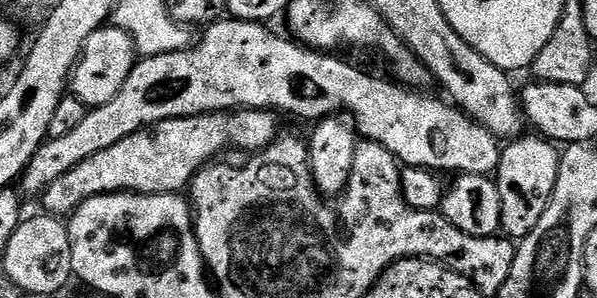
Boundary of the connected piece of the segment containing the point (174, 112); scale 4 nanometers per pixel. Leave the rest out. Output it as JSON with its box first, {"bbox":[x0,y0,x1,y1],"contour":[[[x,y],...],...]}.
{"bbox":[22,17,501,196],"contour":[[[221,17],[215,23],[207,24],[203,28],[204,36],[184,50],[141,58],[130,77],[126,77],[126,85],[122,85],[114,101],[106,101],[106,105],[91,108],[87,117],[72,132],[65,133],[57,139],[48,139],[38,149],[38,153],[22,176],[25,189],[30,194],[39,196],[47,187],[54,185],[54,181],[58,181],[62,173],[70,173],[74,165],[82,165],[86,157],[94,157],[94,153],[102,153],[102,149],[118,145],[122,137],[130,137],[143,127],[152,127],[164,119],[227,113],[233,109],[273,113],[289,111],[300,119],[312,119],[311,121],[319,121],[344,112],[352,116],[357,132],[367,142],[380,143],[386,149],[390,149],[390,153],[394,153],[394,157],[404,167],[424,167],[427,171],[437,173],[452,171],[451,173],[456,175],[495,176],[500,167],[501,140],[447,98],[435,99],[432,95],[424,95],[428,93],[423,90],[413,89],[391,78],[379,79],[378,76],[339,59],[339,54],[305,47],[291,38],[283,39],[282,36],[275,35],[270,28],[271,26],[262,23]]]}

